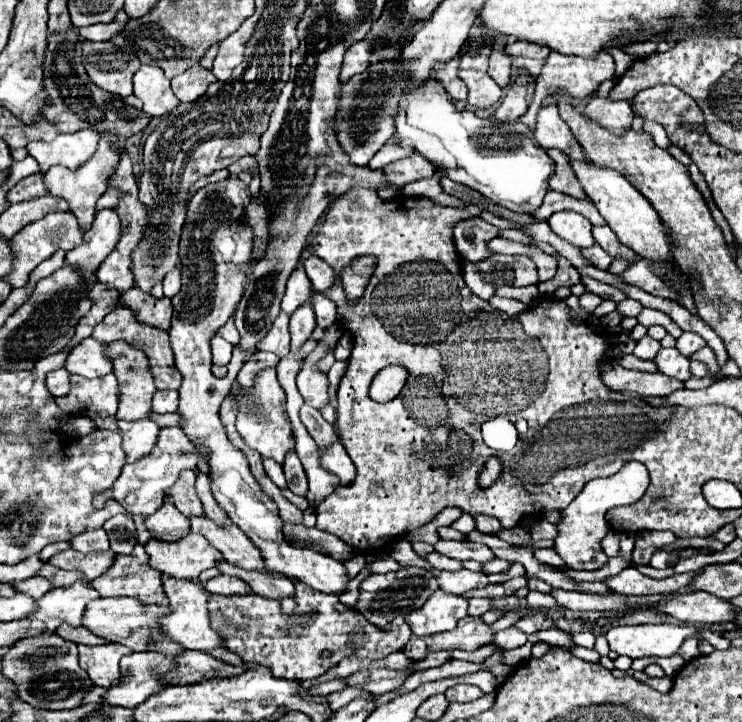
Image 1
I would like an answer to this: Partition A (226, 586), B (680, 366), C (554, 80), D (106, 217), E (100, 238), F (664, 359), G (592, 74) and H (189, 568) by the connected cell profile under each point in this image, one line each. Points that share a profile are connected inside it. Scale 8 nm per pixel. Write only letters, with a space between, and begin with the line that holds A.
A
B F
C G
D E
H

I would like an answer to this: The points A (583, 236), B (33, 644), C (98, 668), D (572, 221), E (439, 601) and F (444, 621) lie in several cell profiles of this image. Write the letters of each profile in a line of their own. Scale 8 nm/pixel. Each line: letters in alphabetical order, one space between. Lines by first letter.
A D
B
C
E F

